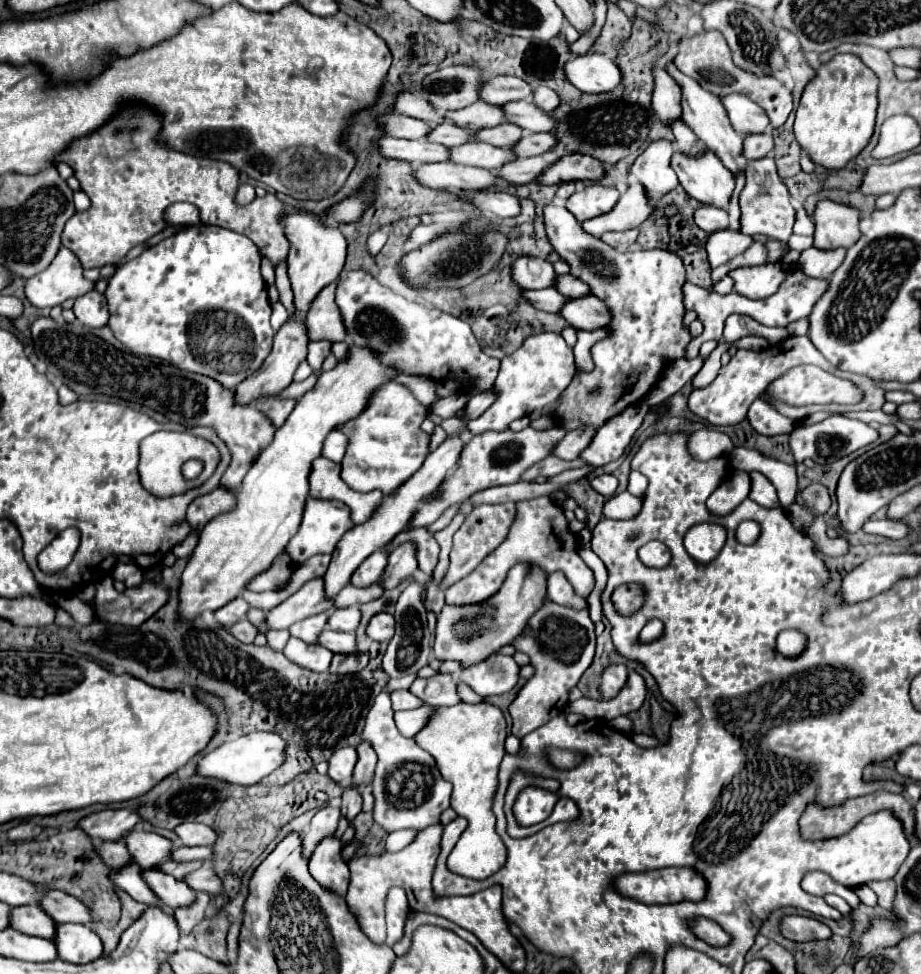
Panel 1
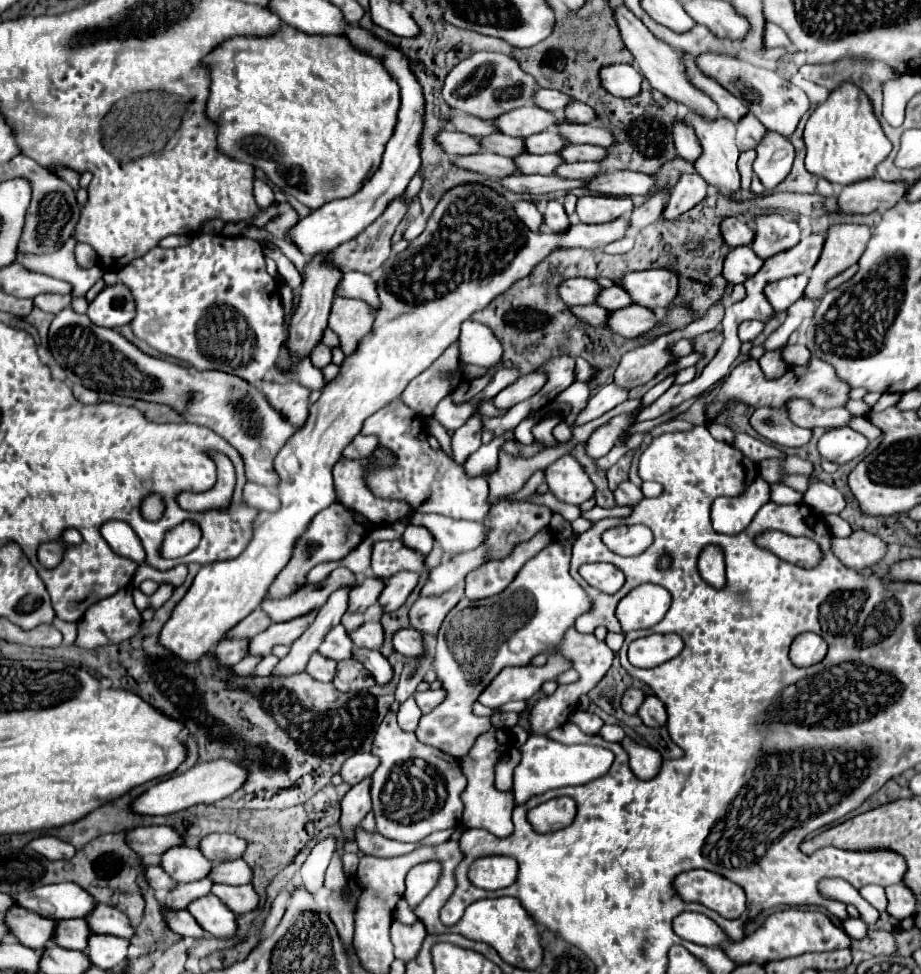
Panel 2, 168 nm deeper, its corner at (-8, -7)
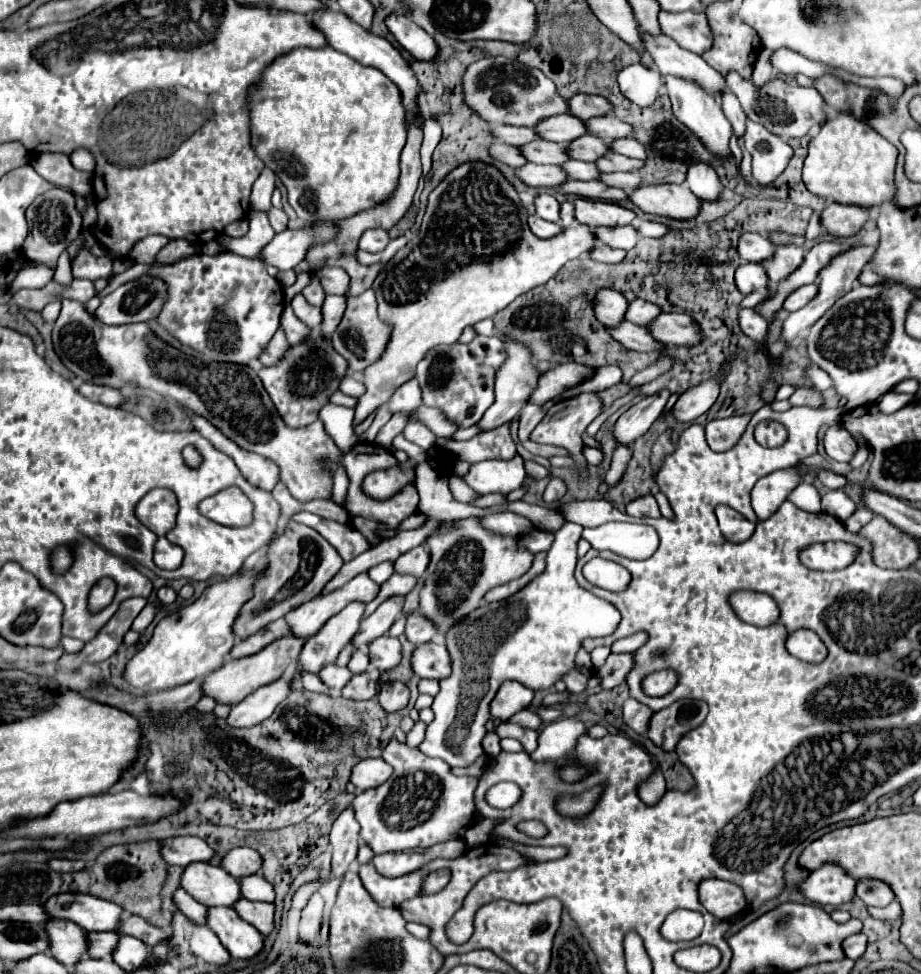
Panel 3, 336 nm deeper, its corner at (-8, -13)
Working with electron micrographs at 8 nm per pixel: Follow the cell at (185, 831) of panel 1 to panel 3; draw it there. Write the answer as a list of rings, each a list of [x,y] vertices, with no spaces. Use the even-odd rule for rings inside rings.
[[[233,848],[223,858],[223,870],[227,870],[237,880],[257,874],[261,870],[261,864],[261,854],[253,848]]]

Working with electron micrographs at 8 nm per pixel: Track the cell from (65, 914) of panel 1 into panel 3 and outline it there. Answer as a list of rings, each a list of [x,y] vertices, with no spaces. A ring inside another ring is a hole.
[[[125,914],[117,932],[119,934],[131,934],[131,936],[143,940],[147,946],[157,946],[157,944],[169,942],[169,934],[165,934],[161,928],[153,926],[151,922],[147,922],[141,916],[129,916],[129,914]]]

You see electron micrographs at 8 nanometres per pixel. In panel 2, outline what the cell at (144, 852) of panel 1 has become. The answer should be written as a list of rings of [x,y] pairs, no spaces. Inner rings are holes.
[[[175,846],[173,850],[165,850],[159,858],[159,866],[175,880],[175,882],[193,882],[205,878],[211,870],[211,862],[199,852],[199,848]]]

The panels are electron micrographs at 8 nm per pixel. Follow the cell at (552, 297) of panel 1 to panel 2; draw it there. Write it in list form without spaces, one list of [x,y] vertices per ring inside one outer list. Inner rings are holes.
[[[593,304],[593,306],[569,306],[569,310],[573,310],[573,314],[577,314],[577,318],[581,318],[581,322],[591,324],[591,326],[603,326],[605,318],[609,312],[605,312],[605,308]]]

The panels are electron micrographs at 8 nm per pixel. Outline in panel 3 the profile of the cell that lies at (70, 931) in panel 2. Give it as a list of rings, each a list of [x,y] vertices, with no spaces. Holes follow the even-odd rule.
[[[91,932],[89,934],[89,956],[91,958],[105,958],[113,954],[117,948],[117,940],[121,936],[117,932]]]

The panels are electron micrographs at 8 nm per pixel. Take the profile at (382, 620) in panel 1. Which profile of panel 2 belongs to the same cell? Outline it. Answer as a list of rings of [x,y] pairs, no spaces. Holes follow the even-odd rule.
[[[403,628],[393,634],[393,648],[403,656],[417,656],[423,650],[421,634],[413,628]]]

